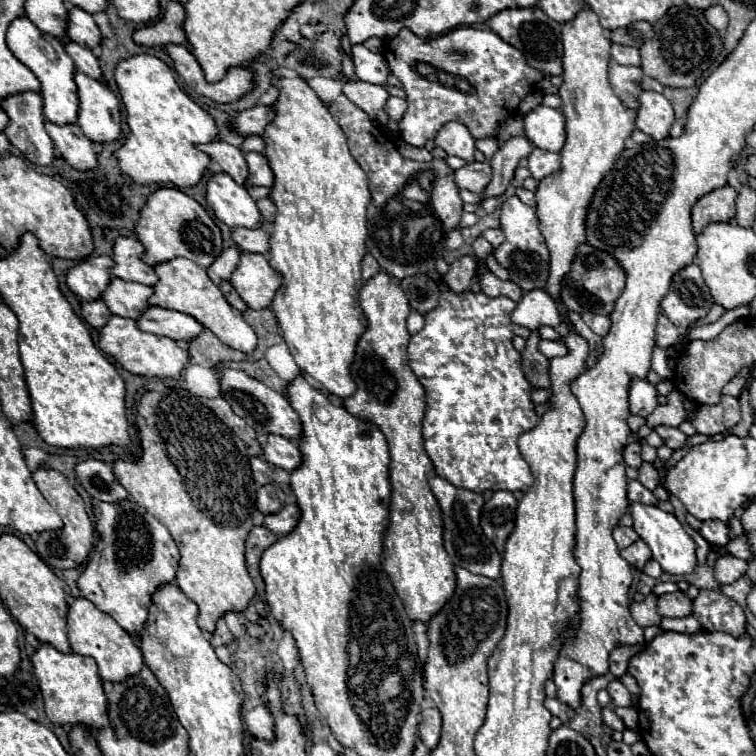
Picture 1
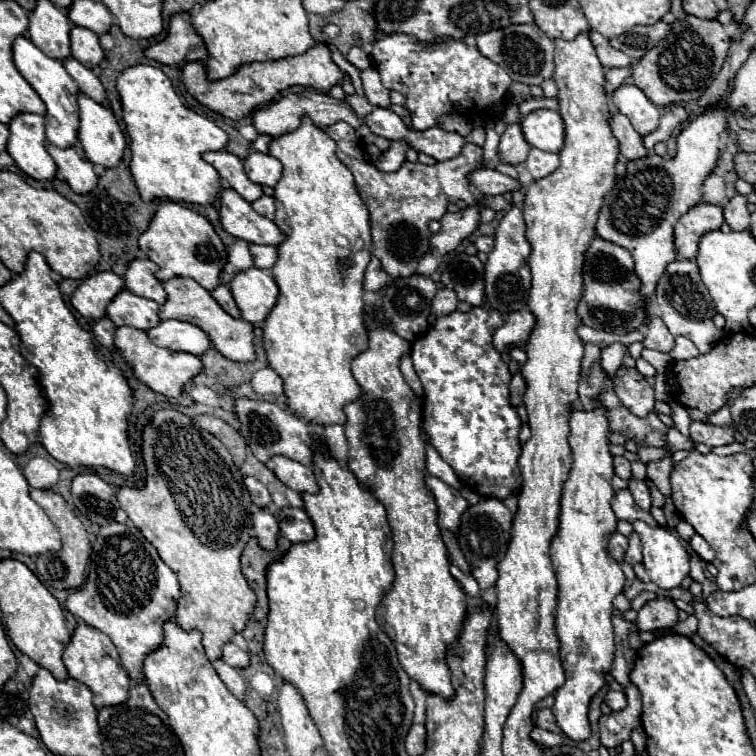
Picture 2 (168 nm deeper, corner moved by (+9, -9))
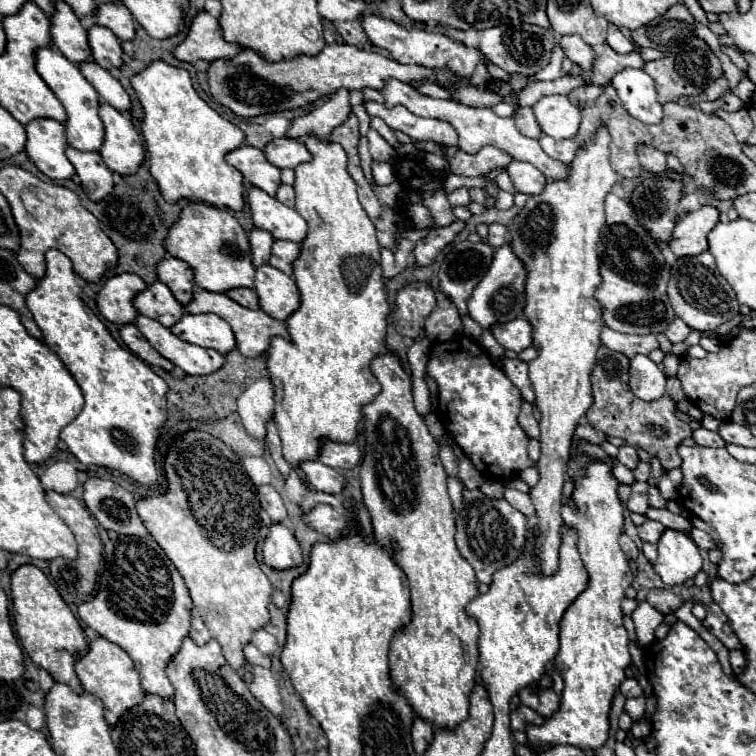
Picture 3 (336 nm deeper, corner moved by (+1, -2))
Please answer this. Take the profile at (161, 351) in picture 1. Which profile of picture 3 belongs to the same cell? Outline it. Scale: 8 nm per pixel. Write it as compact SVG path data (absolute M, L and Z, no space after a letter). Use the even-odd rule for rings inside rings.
M138 315L136 327L160 355L170 359L176 367L180 367L188 375L208 375L224 365L222 353L218 353L216 349L206 349L182 341L168 327L160 325L156 319Z

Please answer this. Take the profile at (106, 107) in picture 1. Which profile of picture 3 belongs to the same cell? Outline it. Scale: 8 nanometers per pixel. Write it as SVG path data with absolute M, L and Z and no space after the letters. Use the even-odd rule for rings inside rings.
M108 103L100 105L100 119L104 123L106 135L100 155L108 169L118 175L132 175L140 169L144 161L144 141L132 121Z

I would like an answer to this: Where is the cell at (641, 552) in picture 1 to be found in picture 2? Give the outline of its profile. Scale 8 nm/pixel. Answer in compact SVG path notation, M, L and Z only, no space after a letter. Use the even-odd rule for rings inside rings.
M632 532L632 534L630 534L630 548L626 550L624 560L626 560L630 566L634 566L634 564L640 564L640 562L642 562L642 546L640 546L640 538L638 538L638 534L636 534L636 532Z

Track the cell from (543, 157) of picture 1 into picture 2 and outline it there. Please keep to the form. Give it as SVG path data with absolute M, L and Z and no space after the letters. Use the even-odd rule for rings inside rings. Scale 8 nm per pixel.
M532 148L526 162L524 162L524 168L532 174L534 180L538 178L544 178L548 176L550 172L554 172L558 168L560 160L558 160L558 154L552 154L552 152L542 152L538 148Z

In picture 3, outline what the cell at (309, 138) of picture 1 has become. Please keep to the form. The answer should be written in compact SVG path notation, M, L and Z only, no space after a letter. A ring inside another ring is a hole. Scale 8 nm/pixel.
M308 135L304 141L312 153L312 161L294 169L296 211L308 221L308 237L302 241L302 253L298 261L294 261L294 279L302 301L300 309L286 319L290 339L274 337L268 351L268 377L276 389L274 421L282 439L282 453L302 481L306 479L300 463L318 459L320 445L326 439L336 443L352 443L356 439L362 407L380 393L380 383L370 371L370 361L382 351L386 337L386 317L390 313L380 269L380 245L376 239L376 229L358 201L356 183L346 171L348 157L336 143L322 143L312 135Z

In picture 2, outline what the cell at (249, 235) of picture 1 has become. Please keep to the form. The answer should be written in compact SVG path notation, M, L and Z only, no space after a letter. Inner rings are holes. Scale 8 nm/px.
M250 244L248 246L254 258L254 266L262 268L262 270L270 270L278 258L276 254L276 246L260 246L260 244Z

